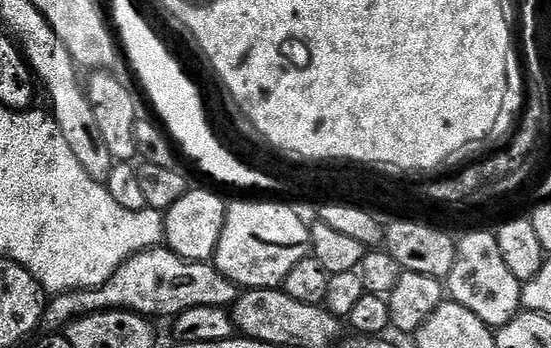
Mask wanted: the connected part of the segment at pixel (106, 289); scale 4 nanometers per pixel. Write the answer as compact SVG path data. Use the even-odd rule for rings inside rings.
M169 248L145 250L132 256L97 290L71 290L69 294L59 294L53 299L54 303L47 305L44 310L45 325L50 328L62 328L84 314L97 314L99 310L130 310L133 314L143 315L151 320L166 318L173 320L180 312L188 312L192 308L216 308L217 306L231 307L240 293L239 286L228 280L210 262L189 262Z

